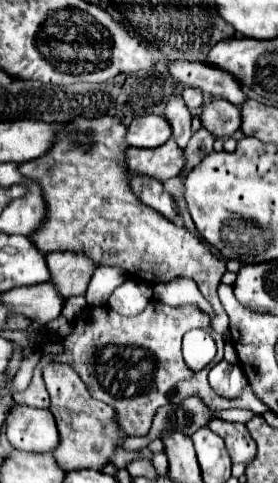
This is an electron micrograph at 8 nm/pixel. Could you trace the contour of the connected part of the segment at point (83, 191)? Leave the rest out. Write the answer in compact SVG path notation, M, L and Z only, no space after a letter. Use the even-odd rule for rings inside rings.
M102 115L96 119L80 119L82 123L70 123L70 125L56 125L54 133L54 145L48 153L44 153L38 159L26 161L20 165L20 173L28 179L36 181L42 187L44 203L46 203L46 217L42 225L38 227L38 233L32 233L32 243L42 253L52 251L72 251L72 253L84 253L88 259L92 259L96 265L110 265L124 269L130 277L138 277L154 283L164 283L174 277L190 277L198 283L204 299L214 307L216 313L216 325L212 329L220 335L228 335L228 315L222 309L222 303L218 299L218 285L220 277L226 271L224 259L212 255L208 245L204 245L196 235L192 235L188 229L174 225L154 209L142 205L136 195L132 193L128 185L128 169L126 169L126 157L124 151L128 149L128 143L124 141L126 127L110 115Z

